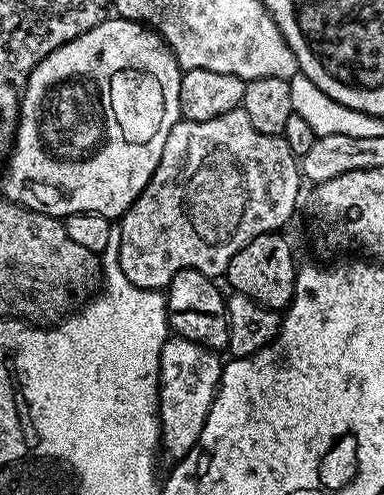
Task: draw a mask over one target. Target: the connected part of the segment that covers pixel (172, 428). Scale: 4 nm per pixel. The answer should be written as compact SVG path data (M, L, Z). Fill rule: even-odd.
M177 335L167 336L162 348L162 372L158 383L158 412L160 414L160 449L173 459L181 459L200 439L200 431L204 431L204 419L208 419L208 411L212 407L214 397L218 393L218 384L222 382L223 358L215 350L205 349L202 345L192 343Z

